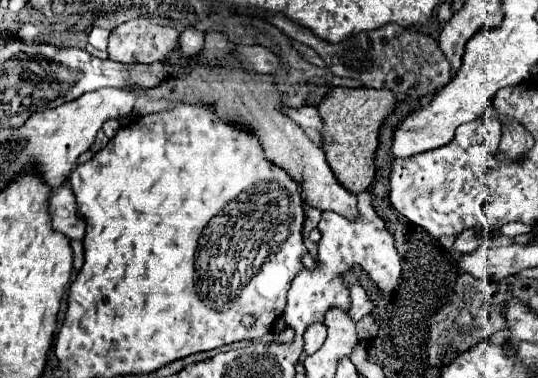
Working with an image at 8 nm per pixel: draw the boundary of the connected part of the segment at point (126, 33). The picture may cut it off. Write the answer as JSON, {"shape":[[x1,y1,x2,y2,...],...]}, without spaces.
{"shape":[[131,19,111,31,109,59,119,63,155,63,165,61,179,41,179,31,149,23,147,19]]}

